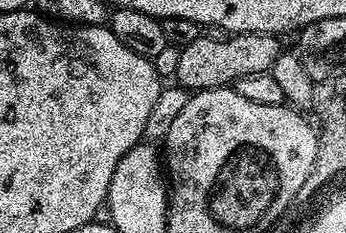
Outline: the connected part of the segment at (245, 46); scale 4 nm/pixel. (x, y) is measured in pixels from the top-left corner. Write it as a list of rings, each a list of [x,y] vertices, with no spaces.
[[[262,33],[229,34],[224,39],[215,39],[215,34],[201,34],[198,41],[180,48],[178,73],[174,77],[179,86],[195,93],[205,87],[226,87],[235,84],[237,79],[254,73],[269,73],[274,61],[282,54],[281,40],[275,35]]]

